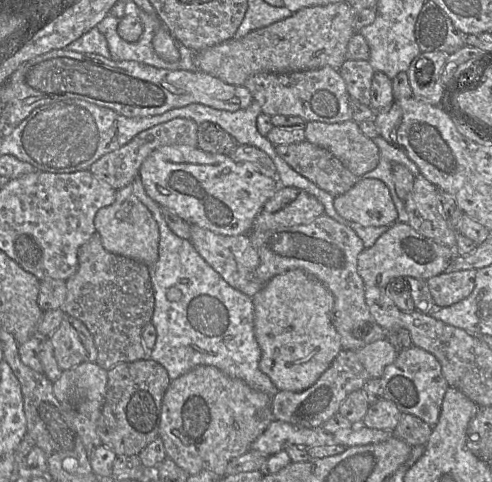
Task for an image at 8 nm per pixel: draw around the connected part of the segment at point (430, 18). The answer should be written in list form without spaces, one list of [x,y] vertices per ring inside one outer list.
[[[426,1],[417,17],[415,39],[421,52],[452,54],[466,45],[468,34],[457,29],[435,3]]]

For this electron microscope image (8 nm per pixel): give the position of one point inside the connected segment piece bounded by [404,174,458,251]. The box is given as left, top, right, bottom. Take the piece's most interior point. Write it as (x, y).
(422, 205)

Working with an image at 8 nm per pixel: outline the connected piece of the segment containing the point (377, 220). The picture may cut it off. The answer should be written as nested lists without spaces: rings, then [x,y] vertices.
[[[377,178],[360,179],[350,190],[334,197],[333,205],[340,216],[363,227],[399,222],[389,188]]]

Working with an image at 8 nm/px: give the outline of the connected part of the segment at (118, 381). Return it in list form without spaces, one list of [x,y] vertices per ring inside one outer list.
[[[149,357],[109,369],[104,403],[96,431],[102,445],[117,456],[139,455],[159,436],[164,394],[171,383],[167,370]]]

